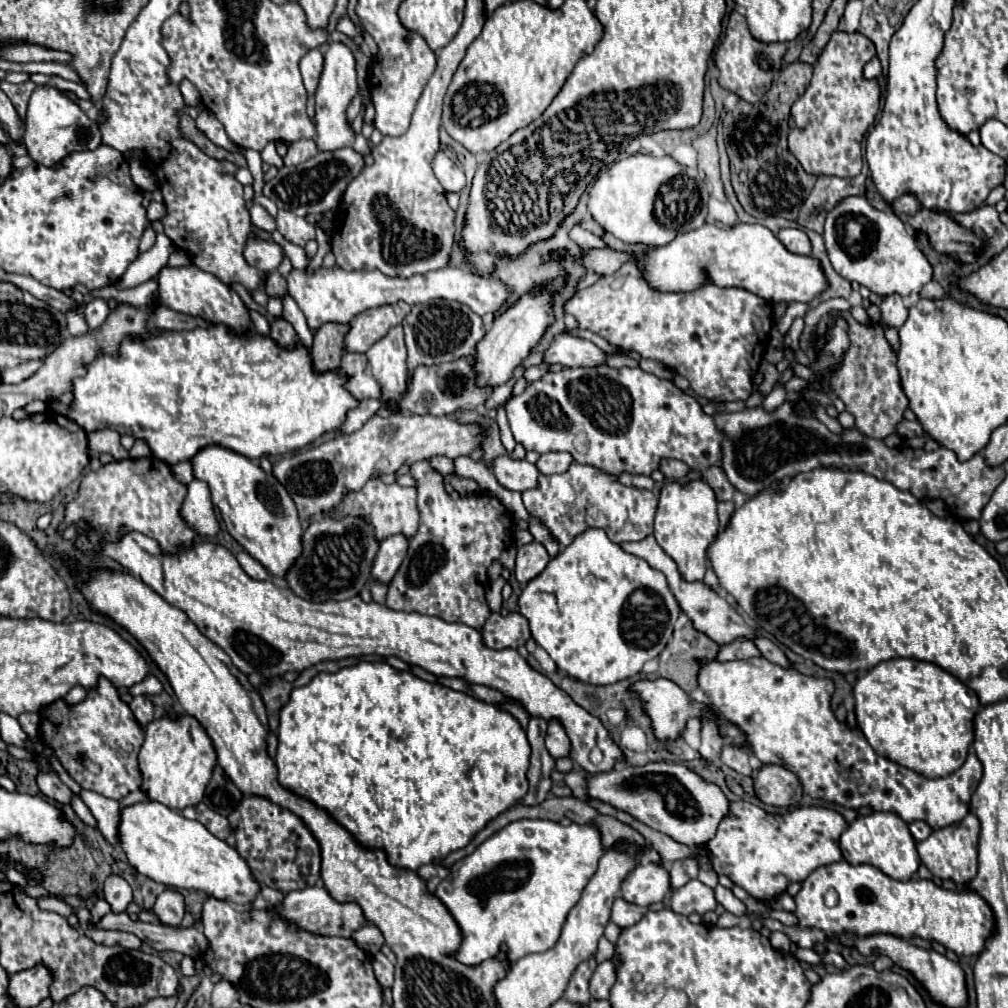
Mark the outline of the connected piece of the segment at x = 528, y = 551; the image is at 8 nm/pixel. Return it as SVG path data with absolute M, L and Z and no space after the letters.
M532 541L528 545L522 545L516 555L514 575L520 583L528 583L530 579L534 579L538 573L544 571L548 561L550 561L550 555L542 543Z

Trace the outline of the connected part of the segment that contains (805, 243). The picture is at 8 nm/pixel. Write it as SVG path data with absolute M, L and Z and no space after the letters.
M780 229L778 233L778 239L784 243L784 247L792 253L798 253L798 255L810 255L812 253L812 245L810 245L810 239L804 231L800 229Z

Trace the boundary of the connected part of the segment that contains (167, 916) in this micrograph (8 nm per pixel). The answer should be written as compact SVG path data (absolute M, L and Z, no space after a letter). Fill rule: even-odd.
M166 889L164 893L160 893L160 897L156 899L156 905L154 905L154 913L160 917L160 921L164 925L180 925L180 921L184 917L182 893L174 891L174 889Z

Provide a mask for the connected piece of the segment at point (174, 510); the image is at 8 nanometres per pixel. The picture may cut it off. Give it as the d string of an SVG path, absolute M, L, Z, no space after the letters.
M158 457L122 459L102 465L98 471L84 475L78 497L66 507L62 529L70 523L86 519L90 527L102 531L106 539L118 539L126 531L140 531L156 539L166 553L174 553L178 545L190 545L194 531L180 517L180 507L186 497L186 485L176 481L170 467Z

